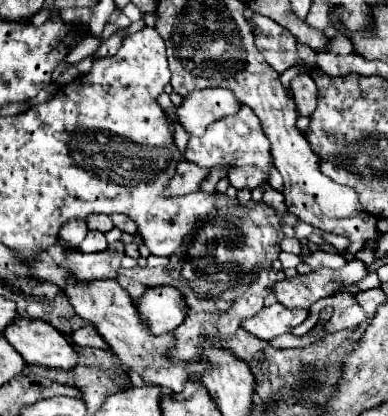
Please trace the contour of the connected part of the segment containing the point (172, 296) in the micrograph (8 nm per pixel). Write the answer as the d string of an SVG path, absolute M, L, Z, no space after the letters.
M171 285L149 287L137 301L141 317L149 323L151 333L173 333L187 317L187 303L179 289Z

